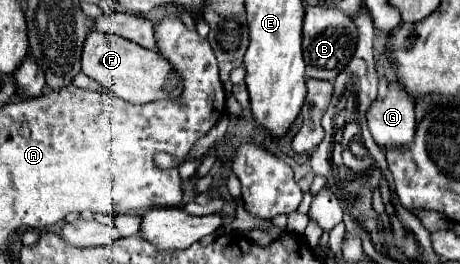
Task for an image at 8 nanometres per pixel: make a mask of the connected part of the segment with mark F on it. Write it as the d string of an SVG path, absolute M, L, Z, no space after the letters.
M90 31L86 35L82 51L82 73L86 73L90 79L110 89L124 101L158 97L158 95L178 99L182 93L180 75L174 69L170 69L170 63L158 51L144 49L138 43L132 43L130 39L124 39L114 33Z

